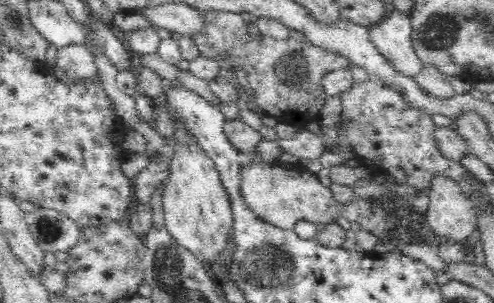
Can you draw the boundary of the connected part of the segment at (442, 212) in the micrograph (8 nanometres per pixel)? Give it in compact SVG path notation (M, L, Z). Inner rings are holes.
M435 174L431 178L427 192L430 196L430 203L424 217L428 227L443 241L466 243L466 239L477 227L477 208L474 200L464 192L458 181L446 177L445 174Z

